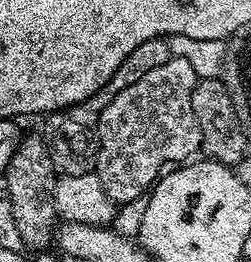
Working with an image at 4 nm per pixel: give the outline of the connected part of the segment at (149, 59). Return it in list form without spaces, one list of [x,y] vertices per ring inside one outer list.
[[[167,38],[145,40],[145,44],[137,44],[137,48],[133,48],[133,52],[125,56],[125,60],[121,60],[121,68],[117,68],[117,72],[113,72],[105,85],[93,92],[93,96],[89,96],[89,100],[46,115],[44,122],[47,123],[44,124],[41,134],[47,143],[47,151],[55,171],[69,176],[92,173],[99,157],[99,117],[109,100],[113,100],[117,92],[129,88],[129,84],[137,84],[137,80],[141,80],[141,76],[146,76],[148,72],[153,72],[153,68],[161,68],[161,64],[168,62],[171,57],[171,43]]]

